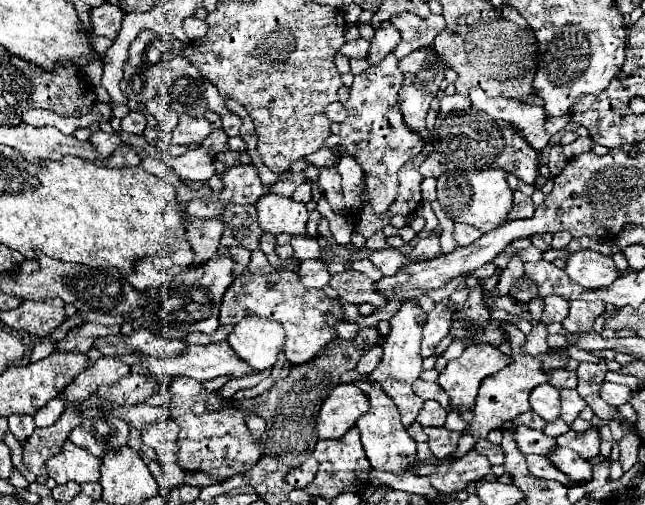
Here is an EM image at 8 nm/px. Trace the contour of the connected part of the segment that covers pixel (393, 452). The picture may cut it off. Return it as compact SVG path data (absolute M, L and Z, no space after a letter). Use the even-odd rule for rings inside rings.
M356 381L356 385L366 393L370 401L370 409L366 415L358 419L358 429L362 433L362 447L366 451L366 457L376 471L388 471L394 475L404 475L410 465L416 459L416 443L410 439L408 431L404 431L404 425L400 423L400 415L396 411L396 405L392 405L392 399L384 395L384 391L370 383L370 381Z

